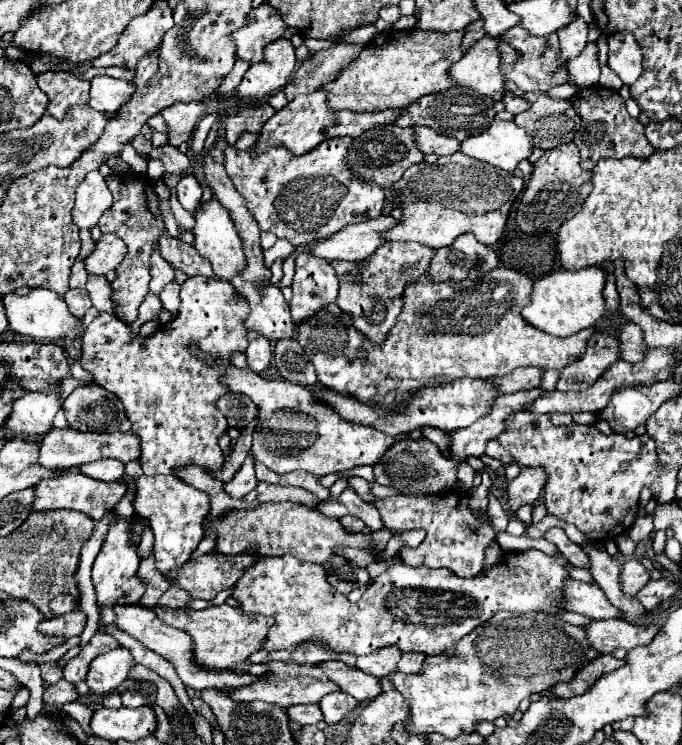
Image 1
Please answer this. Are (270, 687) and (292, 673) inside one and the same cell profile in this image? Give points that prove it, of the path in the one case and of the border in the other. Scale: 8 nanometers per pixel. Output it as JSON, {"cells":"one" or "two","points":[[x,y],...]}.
{"cells":"one","points":[[270,686]]}

